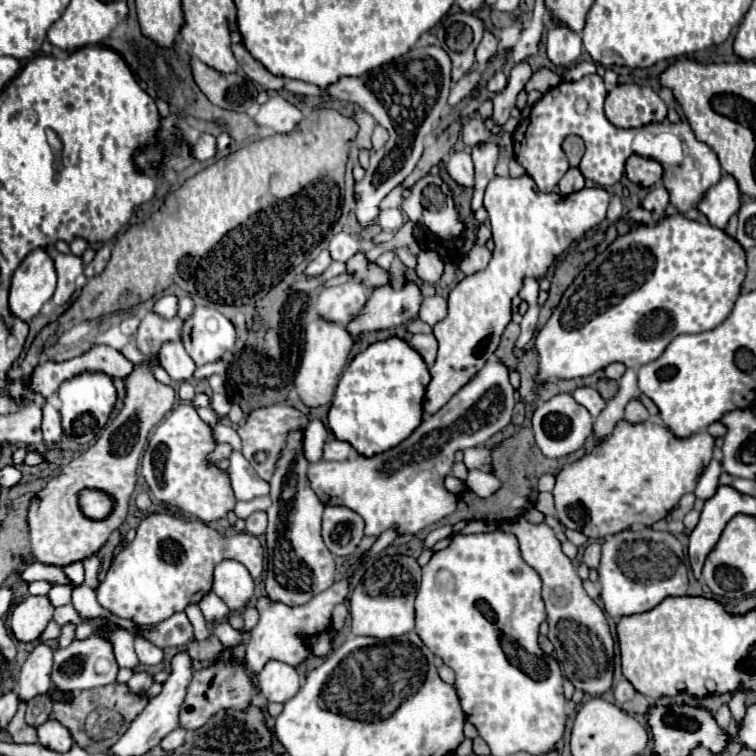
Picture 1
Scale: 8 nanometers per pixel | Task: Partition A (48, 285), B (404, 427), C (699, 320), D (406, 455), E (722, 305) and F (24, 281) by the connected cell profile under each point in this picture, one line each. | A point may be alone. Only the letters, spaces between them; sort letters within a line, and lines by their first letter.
A F
B
C E
D

